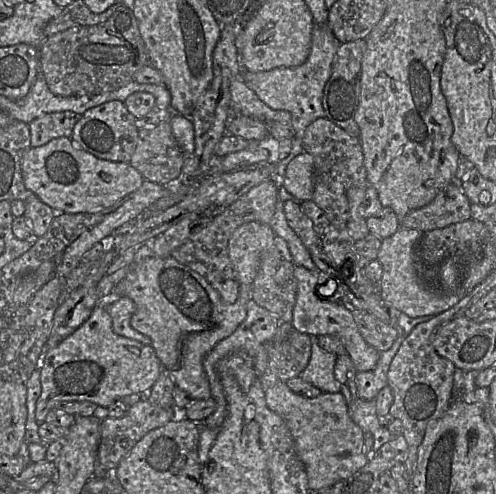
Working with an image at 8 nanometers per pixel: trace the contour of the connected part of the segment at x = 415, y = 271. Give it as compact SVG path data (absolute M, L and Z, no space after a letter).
M400 227L392 236L381 240L377 257L382 266L382 277L376 285L382 299L412 318L438 315L452 308L466 295L437 292L420 279L416 247L423 233L420 230Z

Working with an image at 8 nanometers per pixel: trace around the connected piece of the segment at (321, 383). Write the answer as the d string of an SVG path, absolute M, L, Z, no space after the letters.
M310 336L310 360L299 377L320 389L322 393L341 393L341 384L334 376L337 356L323 350L318 345L317 339L317 336Z

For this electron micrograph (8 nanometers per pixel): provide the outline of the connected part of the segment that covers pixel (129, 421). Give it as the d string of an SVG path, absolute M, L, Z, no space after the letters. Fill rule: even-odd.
M141 400L129 408L122 418L105 417L100 421L100 440L97 449L97 462L106 470L114 470L135 444L148 432L165 426L178 417L178 409L164 408L148 400Z

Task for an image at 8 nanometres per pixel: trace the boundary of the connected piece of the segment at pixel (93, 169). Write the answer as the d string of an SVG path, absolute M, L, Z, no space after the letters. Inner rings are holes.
M54 138L45 145L31 147L22 158L25 187L55 213L91 213L111 207L139 189L145 180L130 163L97 158L79 148L71 138Z

